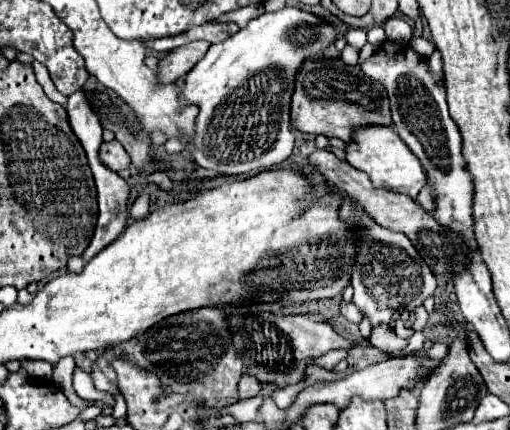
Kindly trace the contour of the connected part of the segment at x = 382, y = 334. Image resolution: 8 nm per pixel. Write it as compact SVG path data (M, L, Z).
M377 326L369 336L369 344L381 352L395 352L405 348L408 342L406 339L399 338L389 326Z

